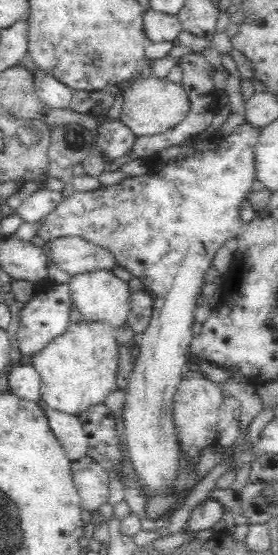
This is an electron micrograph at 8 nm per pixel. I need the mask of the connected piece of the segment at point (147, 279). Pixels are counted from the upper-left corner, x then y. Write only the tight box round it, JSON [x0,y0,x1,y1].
[36,121,261,502]

